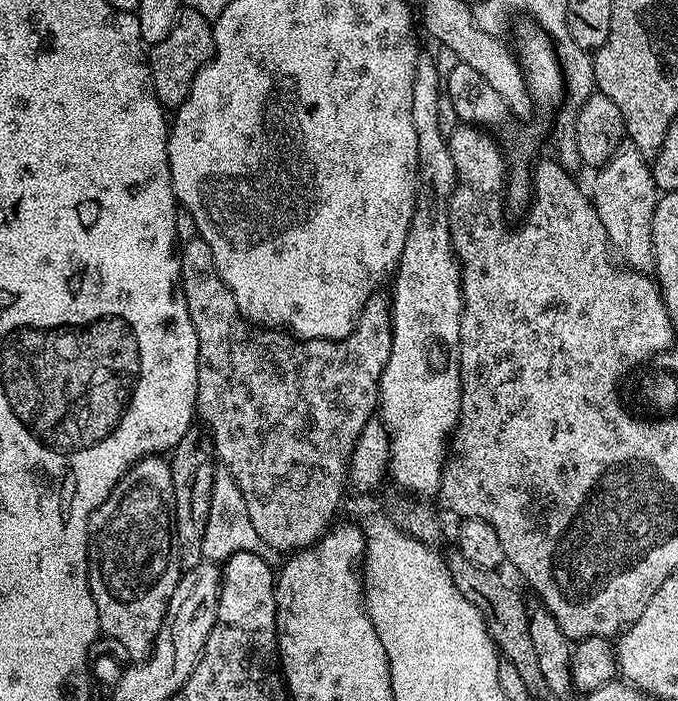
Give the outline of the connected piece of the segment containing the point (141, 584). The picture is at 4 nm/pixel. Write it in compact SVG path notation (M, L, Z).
M147 456L116 483L116 489L94 510L88 523L88 581L98 606L100 631L113 645L125 648L132 658L147 658L168 613L168 603L182 575L176 545L176 507L172 465L160 456Z

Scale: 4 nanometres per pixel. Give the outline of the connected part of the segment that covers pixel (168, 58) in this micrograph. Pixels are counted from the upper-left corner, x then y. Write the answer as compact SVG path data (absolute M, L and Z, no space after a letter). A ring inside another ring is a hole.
M185 7L170 34L162 38L162 42L151 45L152 89L156 91L156 97L165 109L175 110L182 102L186 102L198 70L205 68L216 55L213 27L213 21L209 17Z

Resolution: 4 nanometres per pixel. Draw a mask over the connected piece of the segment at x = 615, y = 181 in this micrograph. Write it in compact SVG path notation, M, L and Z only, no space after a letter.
M624 146L598 169L595 176L590 199L596 207L598 218L602 218L609 245L614 252L616 248L615 255L629 269L651 273L656 259L652 245L652 215L656 209L658 189L649 161L636 148Z

